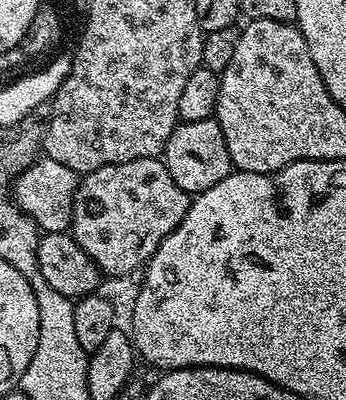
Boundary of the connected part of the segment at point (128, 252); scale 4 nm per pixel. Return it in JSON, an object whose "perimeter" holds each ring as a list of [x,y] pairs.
{"perimeter":[[[158,157],[105,165],[85,174],[79,180],[69,232],[77,245],[98,264],[99,270],[107,278],[122,277],[133,269],[141,270],[149,262],[150,256],[158,250],[163,239],[186,218],[191,200],[191,194],[176,187],[172,175],[168,175],[165,160]]]}

